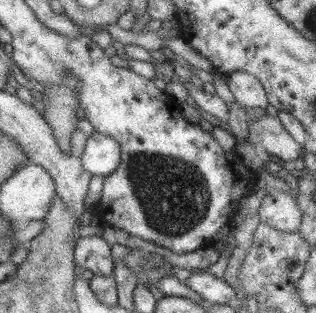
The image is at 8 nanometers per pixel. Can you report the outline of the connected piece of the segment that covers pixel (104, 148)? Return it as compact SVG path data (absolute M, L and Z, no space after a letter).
M93 132L86 137L81 165L91 176L108 176L121 161L120 146L107 135Z

